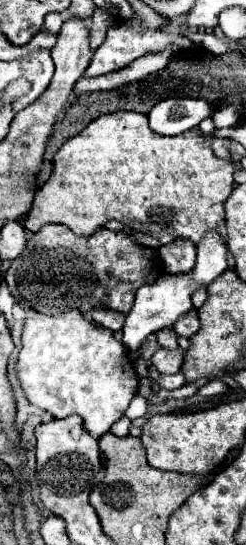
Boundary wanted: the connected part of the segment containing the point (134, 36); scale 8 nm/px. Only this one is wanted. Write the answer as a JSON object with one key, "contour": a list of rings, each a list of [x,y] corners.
{"contour":[[[131,19],[129,23],[113,25],[113,27],[109,27],[103,45],[95,51],[91,63],[89,63],[87,71],[85,71],[85,77],[99,77],[99,75],[107,75],[107,73],[119,71],[119,69],[127,67],[131,61],[139,59],[141,55],[159,53],[165,47],[173,45],[175,41],[177,41],[177,35],[173,35],[173,33],[169,33],[165,29],[147,29],[147,27],[143,27],[143,23],[139,19]]]}

